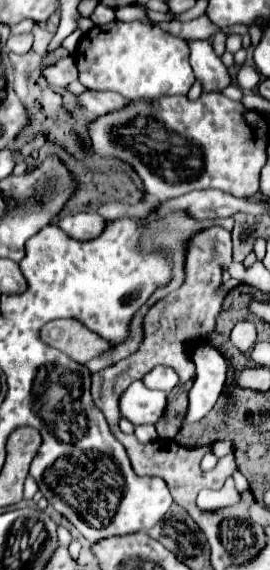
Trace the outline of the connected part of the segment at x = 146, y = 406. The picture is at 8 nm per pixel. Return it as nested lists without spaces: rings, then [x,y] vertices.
[[[141,381],[129,385],[121,397],[121,415],[135,425],[155,425],[167,407],[167,393],[147,389]]]

